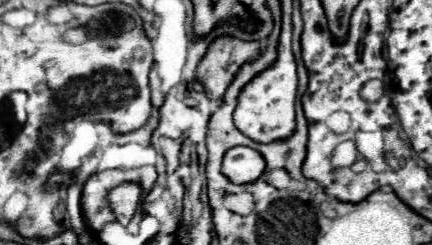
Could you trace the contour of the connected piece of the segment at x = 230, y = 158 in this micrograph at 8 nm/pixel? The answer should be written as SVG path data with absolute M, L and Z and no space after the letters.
M247 146L231 148L223 158L223 174L233 184L251 184L265 172L263 156Z

